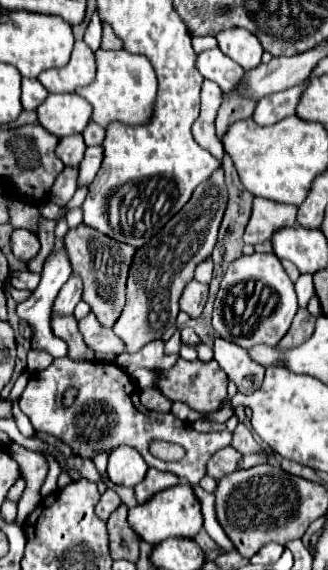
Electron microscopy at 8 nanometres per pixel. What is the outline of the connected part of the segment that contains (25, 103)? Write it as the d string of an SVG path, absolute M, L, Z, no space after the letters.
M22 79L22 109L32 111L48 97L46 87L38 79Z

